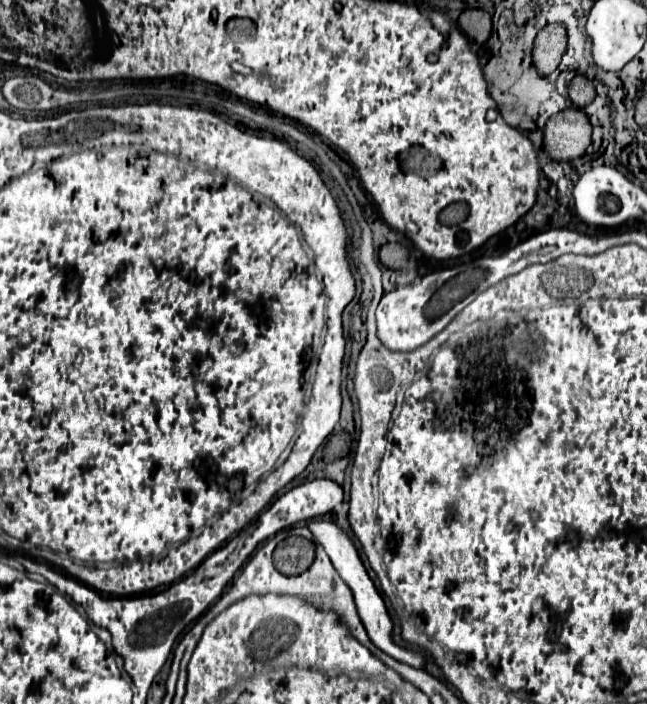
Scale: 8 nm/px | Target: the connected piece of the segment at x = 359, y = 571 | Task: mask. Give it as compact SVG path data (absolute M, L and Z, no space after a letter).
M309 521L307 527L309 527L309 531L315 535L315 539L325 547L327 555L331 557L331 563L335 565L335 569L339 571L339 575L343 577L343 581L351 587L351 591L353 591L353 595L355 595L357 609L359 609L359 617L361 617L361 621L363 621L363 625L365 625L365 629L367 629L369 639L371 639L383 653L395 657L397 661L407 663L407 665L411 665L411 667L415 667L415 669L425 669L425 655L423 655L421 651L413 651L413 649L409 649L409 647L401 647L401 645L397 645L397 643L393 641L393 635L391 635L391 633L393 633L393 619L391 619L391 615L389 615L389 611L387 611L387 607L385 607L383 597L379 595L379 591L375 589L373 581L369 579L367 571L365 571L365 565L363 565L363 561L361 561L361 557L359 557L359 553L357 553L357 549L355 549L351 537L349 537L343 529L339 529L333 521Z

